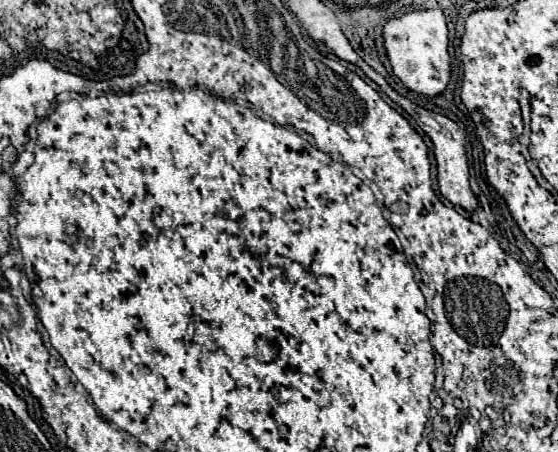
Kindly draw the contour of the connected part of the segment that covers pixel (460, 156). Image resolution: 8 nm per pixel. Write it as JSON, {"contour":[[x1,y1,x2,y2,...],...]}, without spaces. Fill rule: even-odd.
{"contour":[[423,125,423,131,433,141,433,153,437,161,437,181,439,191,453,205,463,207,465,211,477,209,477,197,469,187,469,165,461,137,445,137,437,129]]}

